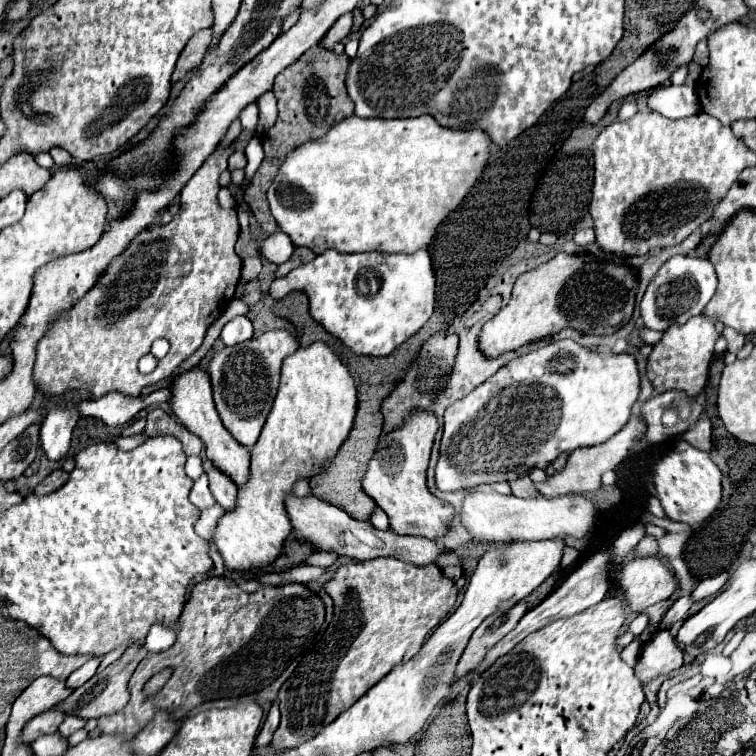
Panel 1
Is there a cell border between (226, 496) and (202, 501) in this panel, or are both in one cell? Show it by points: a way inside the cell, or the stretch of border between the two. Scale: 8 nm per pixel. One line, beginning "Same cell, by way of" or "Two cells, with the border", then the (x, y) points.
Two cells, with the border (207, 473), (209, 487), (212, 491), (212, 494), (214, 495), (214, 498), (216, 499), (216, 503)

